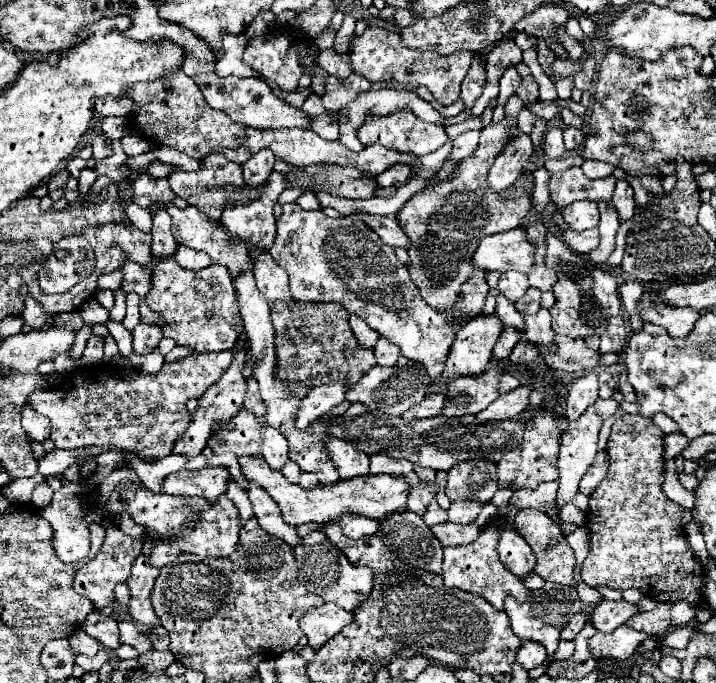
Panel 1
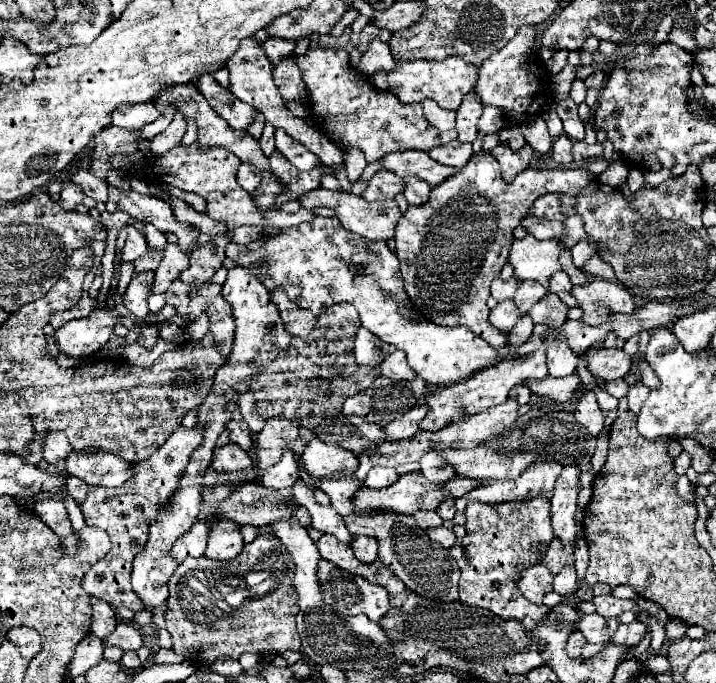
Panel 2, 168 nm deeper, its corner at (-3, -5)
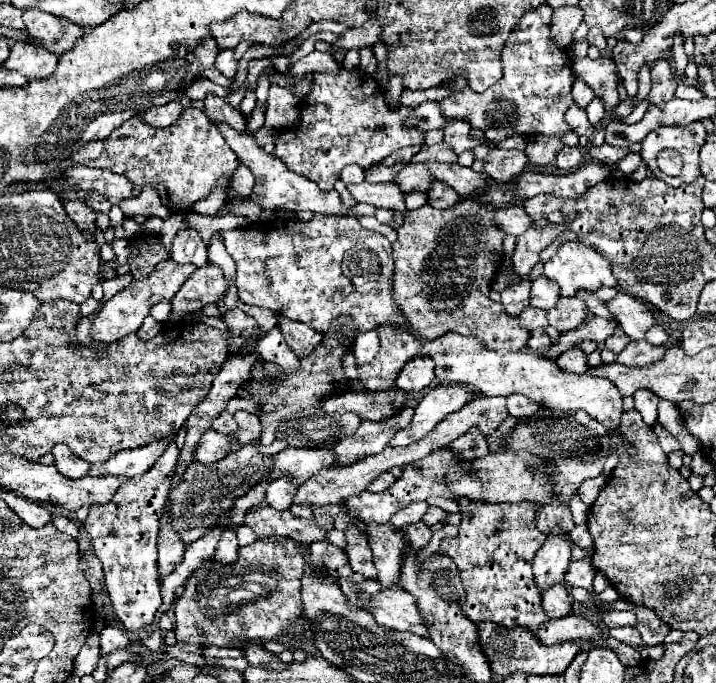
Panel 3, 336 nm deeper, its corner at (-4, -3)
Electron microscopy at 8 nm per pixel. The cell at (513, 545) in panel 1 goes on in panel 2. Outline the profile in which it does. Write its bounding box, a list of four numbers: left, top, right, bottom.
[517,563,553,603]

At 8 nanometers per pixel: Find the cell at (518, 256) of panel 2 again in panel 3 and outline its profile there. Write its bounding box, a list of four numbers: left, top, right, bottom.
[544,241,618,297]

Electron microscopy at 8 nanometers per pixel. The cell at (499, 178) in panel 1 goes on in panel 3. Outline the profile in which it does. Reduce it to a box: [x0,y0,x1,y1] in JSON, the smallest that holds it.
[484,147,526,183]

